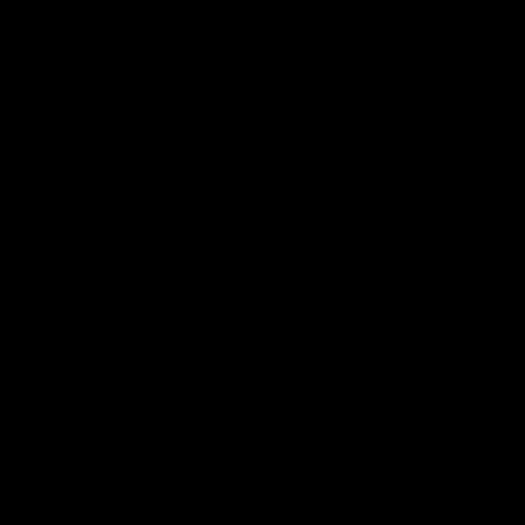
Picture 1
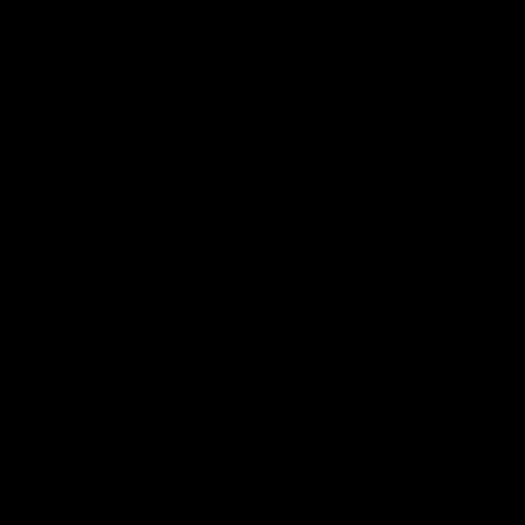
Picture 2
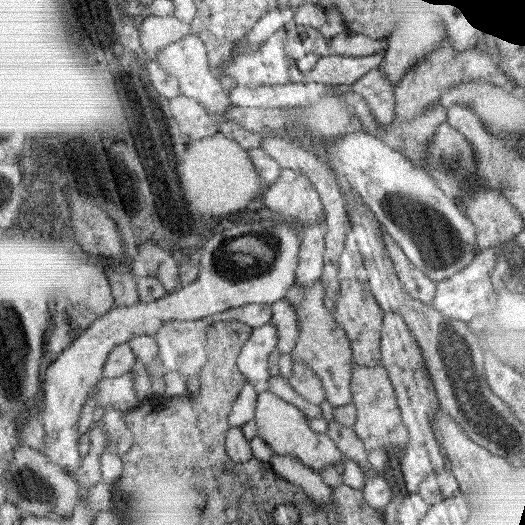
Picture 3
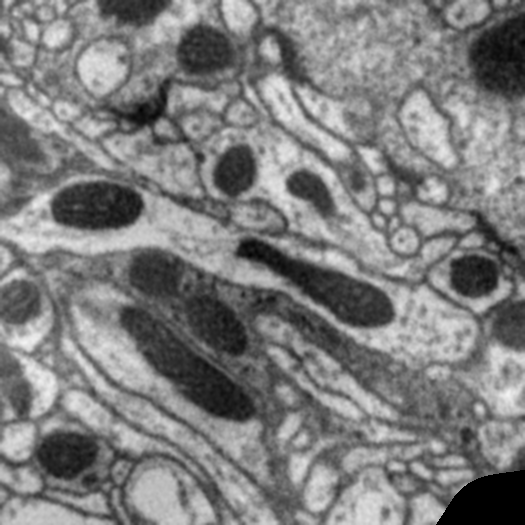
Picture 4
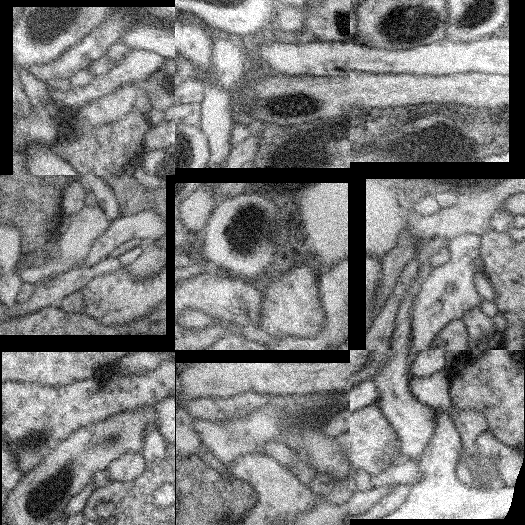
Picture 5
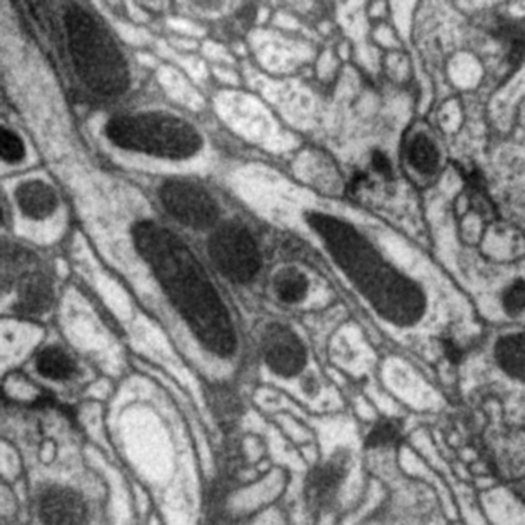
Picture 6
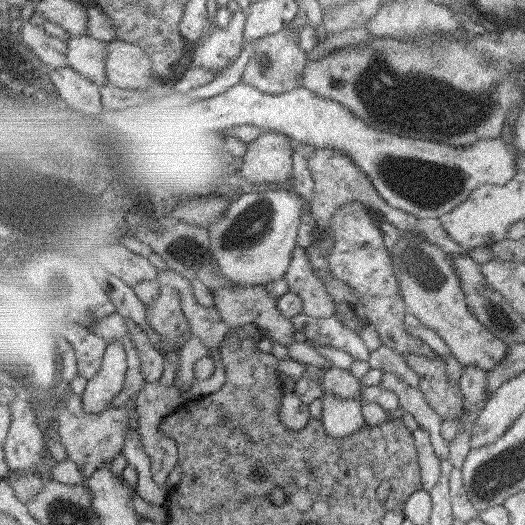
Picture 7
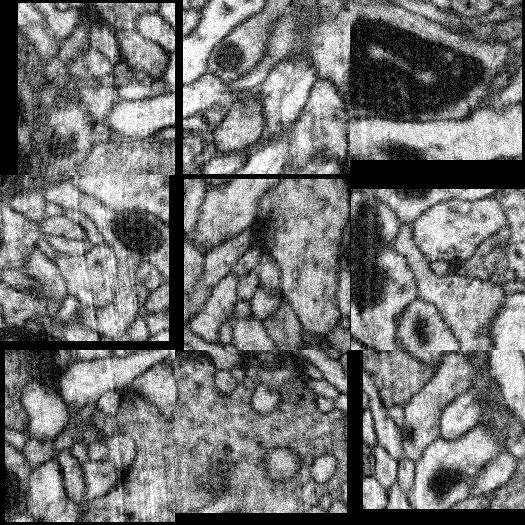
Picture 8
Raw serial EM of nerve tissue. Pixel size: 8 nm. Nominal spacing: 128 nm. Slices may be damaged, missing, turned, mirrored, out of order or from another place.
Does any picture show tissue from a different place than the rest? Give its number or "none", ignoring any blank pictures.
none

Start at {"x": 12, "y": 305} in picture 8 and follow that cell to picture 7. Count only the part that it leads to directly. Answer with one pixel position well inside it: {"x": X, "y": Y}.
{"x": 134, "y": 382}

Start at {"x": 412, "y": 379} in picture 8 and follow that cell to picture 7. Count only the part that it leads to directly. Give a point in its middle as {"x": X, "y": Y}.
{"x": 446, "y": 400}

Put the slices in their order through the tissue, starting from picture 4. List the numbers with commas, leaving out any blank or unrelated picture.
4, 6, 5, 3, 7, 8

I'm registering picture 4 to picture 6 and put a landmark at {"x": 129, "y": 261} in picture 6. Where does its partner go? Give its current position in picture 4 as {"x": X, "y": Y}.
{"x": 104, "y": 336}

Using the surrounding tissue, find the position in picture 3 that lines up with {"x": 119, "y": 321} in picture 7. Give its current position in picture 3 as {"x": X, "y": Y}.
{"x": 106, "y": 295}

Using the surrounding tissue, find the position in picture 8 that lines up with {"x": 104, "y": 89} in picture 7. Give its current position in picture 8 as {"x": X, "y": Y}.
{"x": 100, "y": 64}

